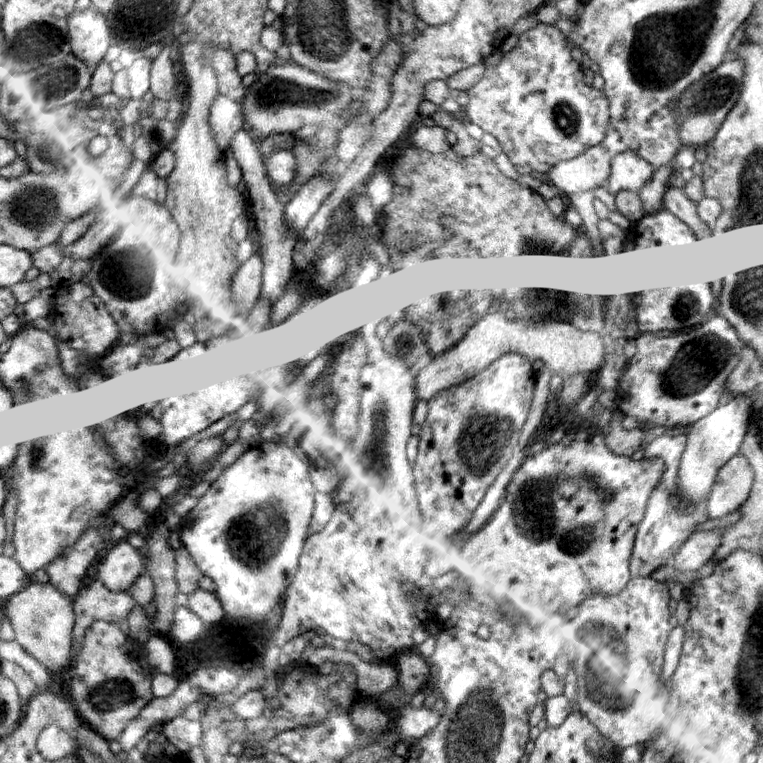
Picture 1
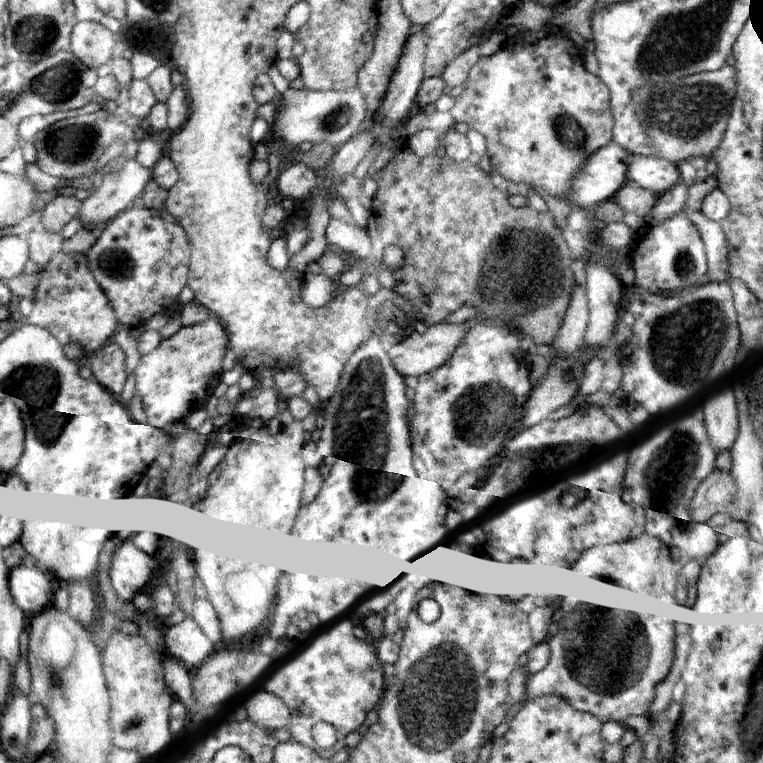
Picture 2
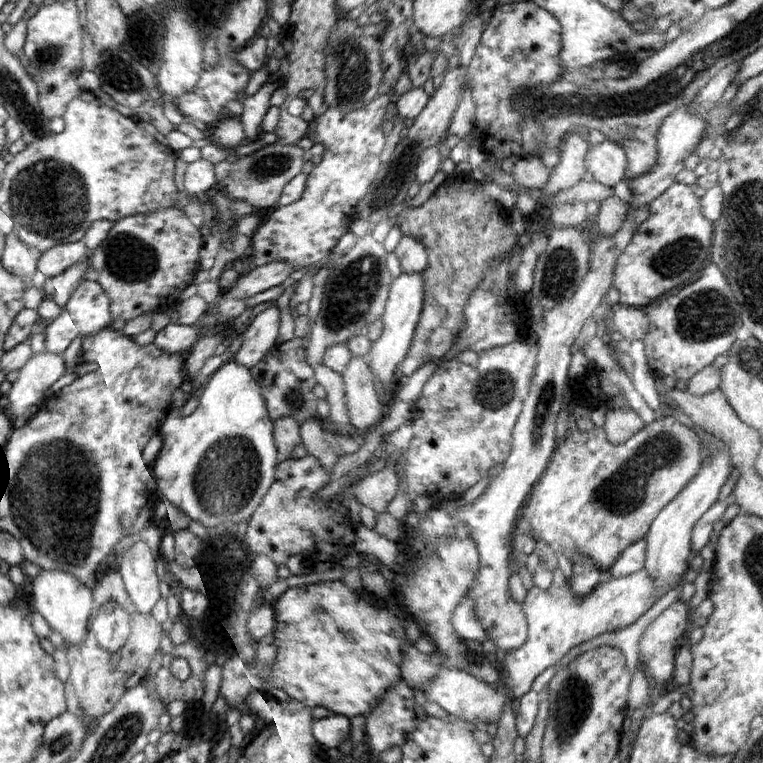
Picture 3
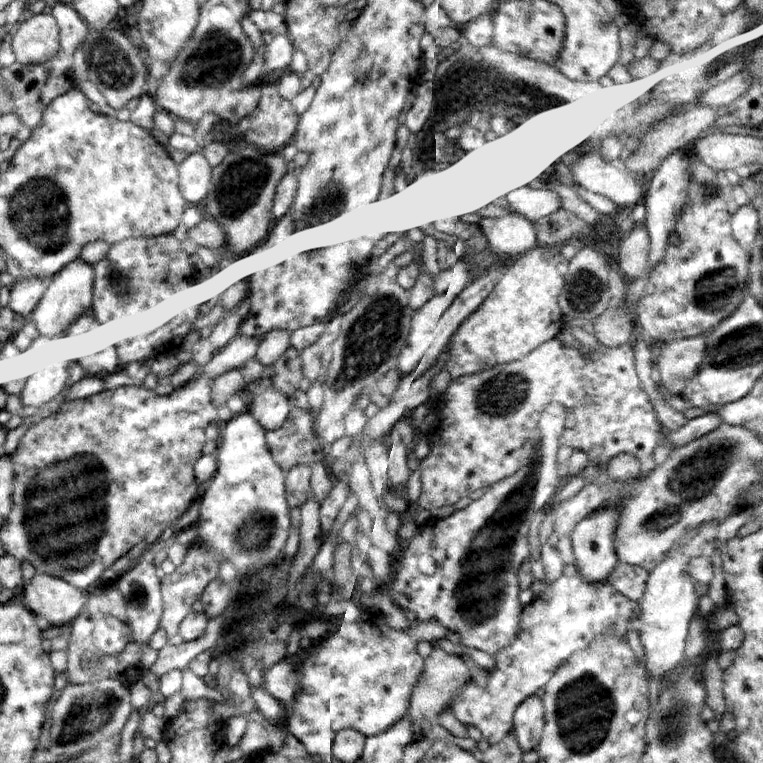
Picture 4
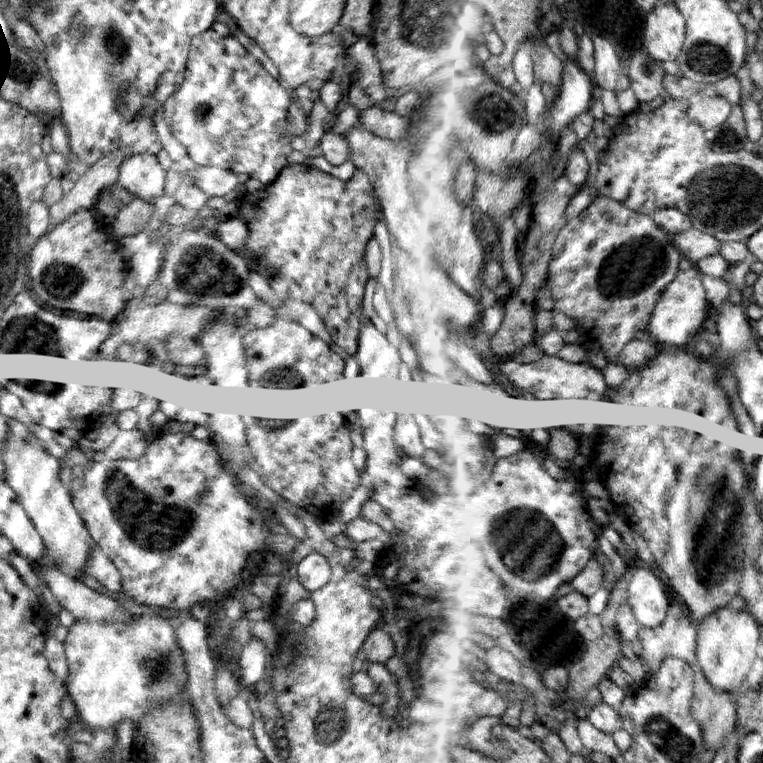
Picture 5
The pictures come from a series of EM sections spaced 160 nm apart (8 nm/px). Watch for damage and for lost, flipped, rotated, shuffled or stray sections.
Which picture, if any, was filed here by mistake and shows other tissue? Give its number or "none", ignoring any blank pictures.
none

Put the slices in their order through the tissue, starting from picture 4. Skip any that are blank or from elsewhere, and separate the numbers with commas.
4, 3, 5, 1, 2

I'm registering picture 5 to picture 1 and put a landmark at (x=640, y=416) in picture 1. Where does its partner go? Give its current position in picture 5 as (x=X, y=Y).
(x=102, y=418)

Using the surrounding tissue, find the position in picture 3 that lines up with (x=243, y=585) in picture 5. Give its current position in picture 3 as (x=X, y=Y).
(x=528, y=565)

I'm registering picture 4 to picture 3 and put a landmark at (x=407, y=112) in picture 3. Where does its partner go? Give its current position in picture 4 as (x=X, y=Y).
(x=408, y=115)

